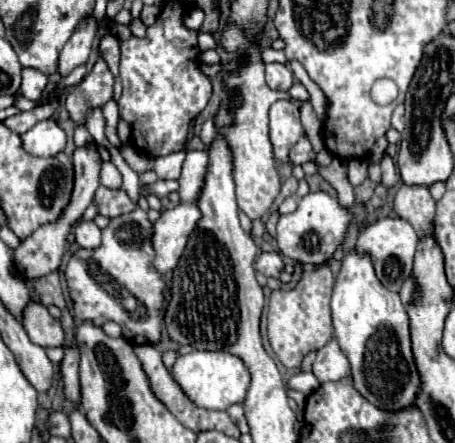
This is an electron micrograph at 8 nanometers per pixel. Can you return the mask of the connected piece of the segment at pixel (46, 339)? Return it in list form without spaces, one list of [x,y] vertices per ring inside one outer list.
[[[30,302],[24,310],[24,320],[22,326],[28,334],[28,338],[42,346],[42,348],[54,348],[54,346],[64,346],[64,330],[60,320],[52,318],[42,304]]]

